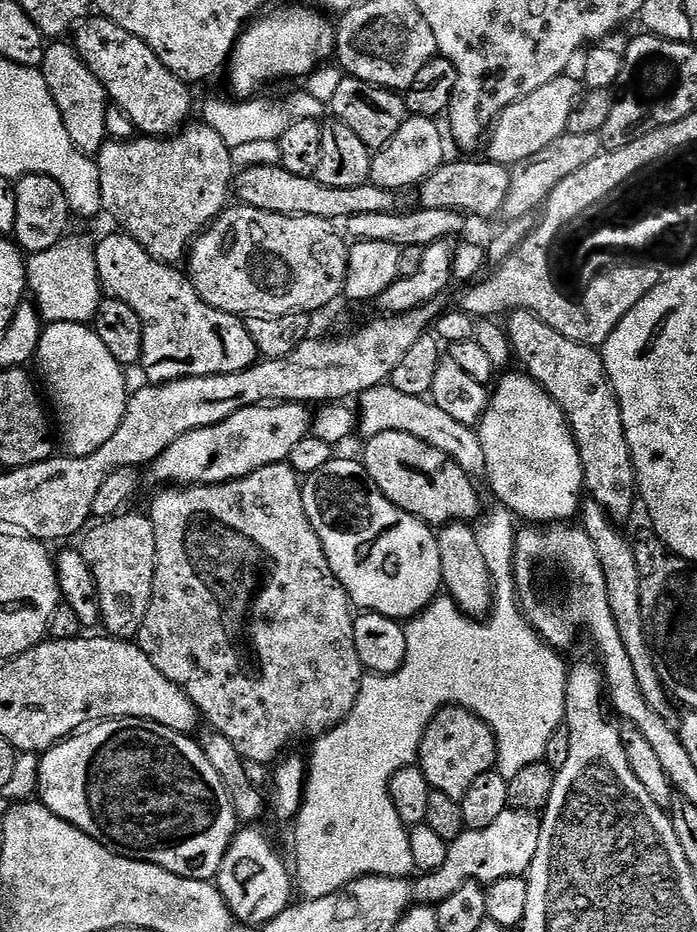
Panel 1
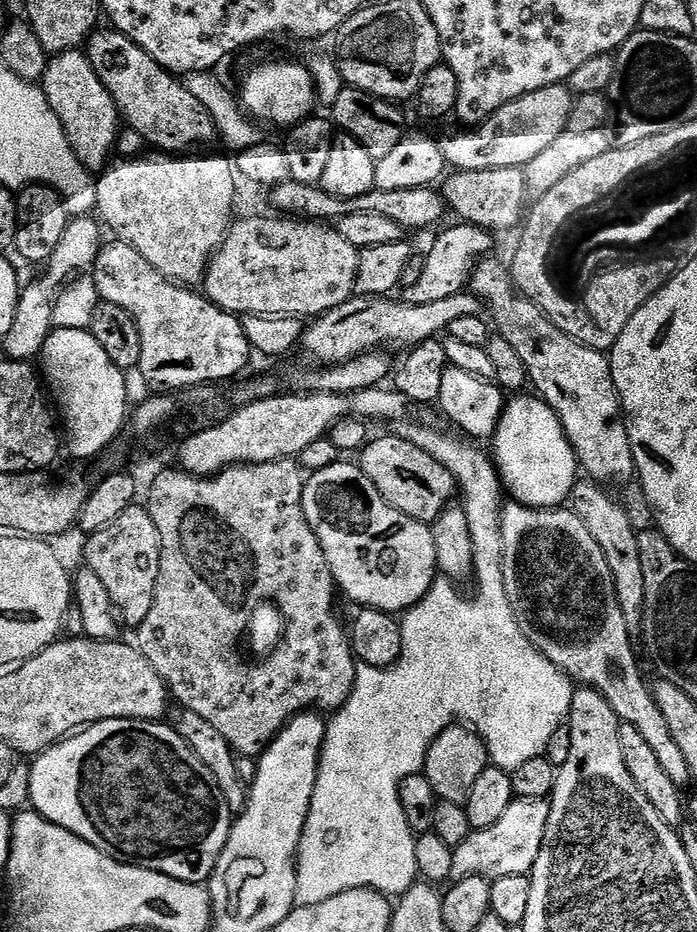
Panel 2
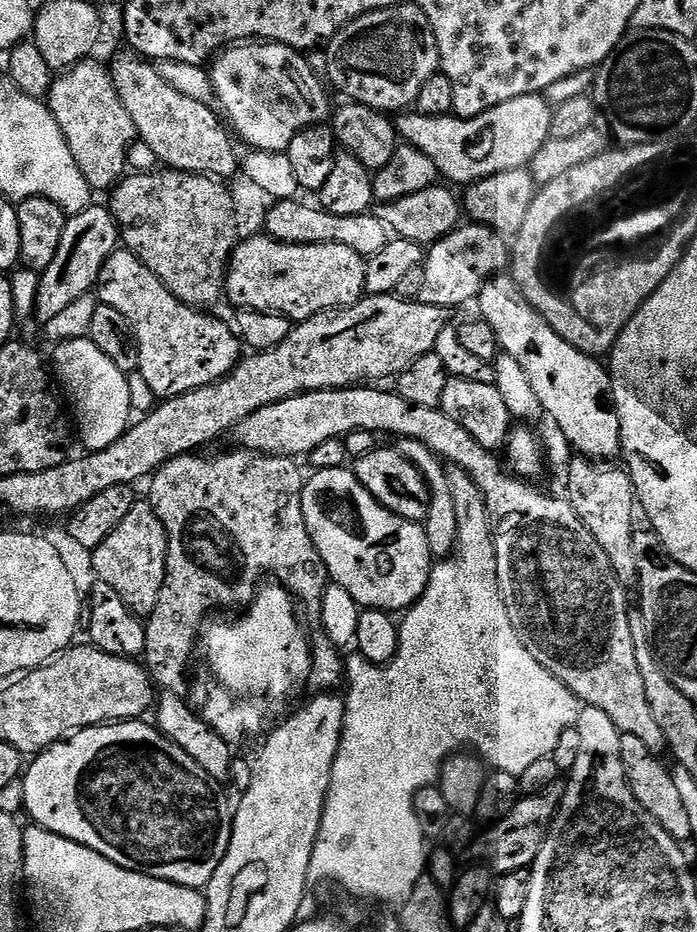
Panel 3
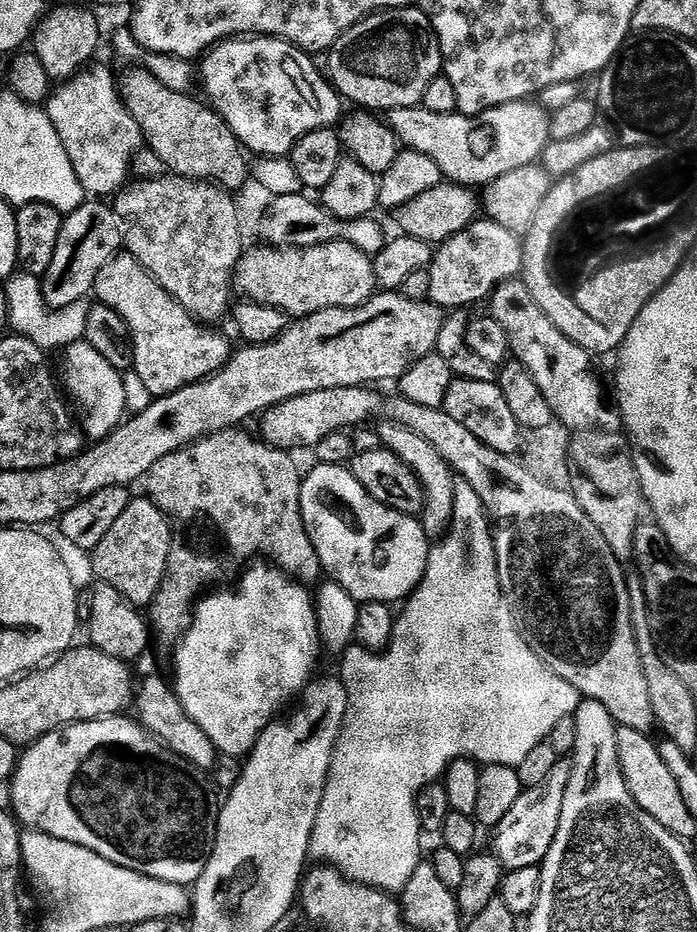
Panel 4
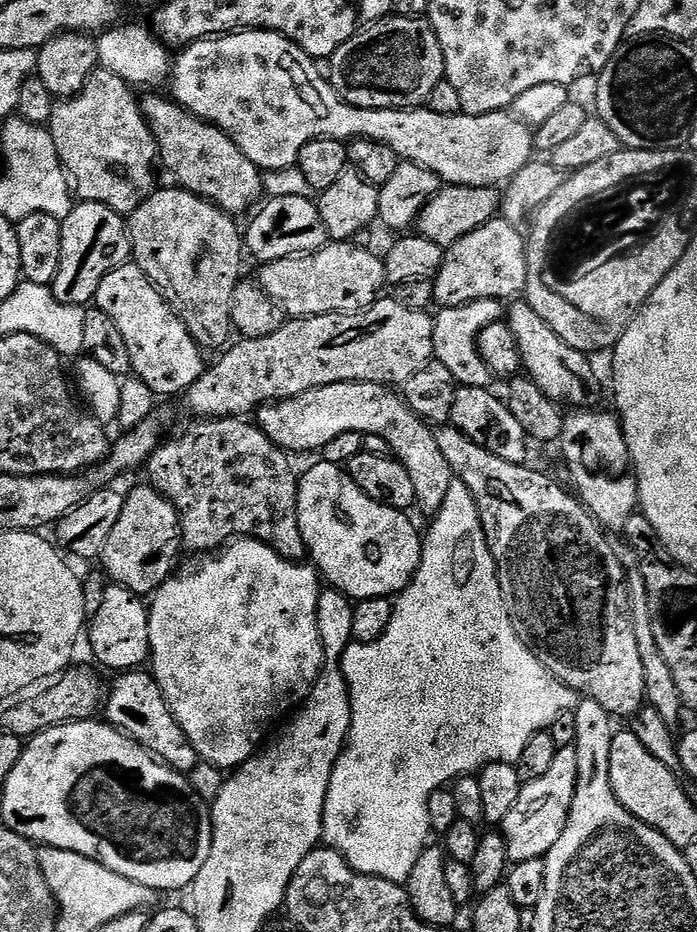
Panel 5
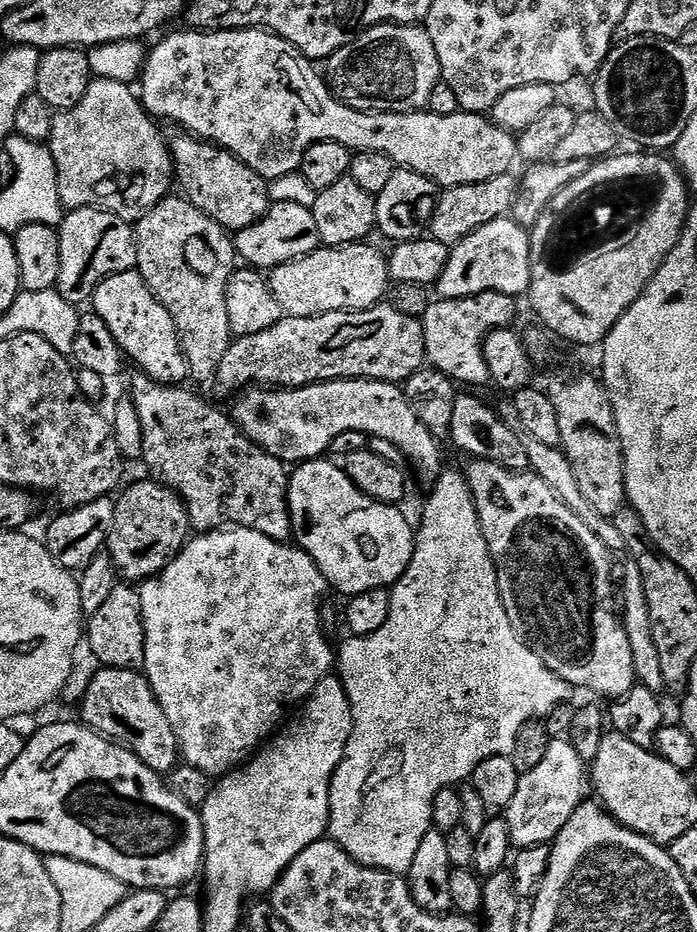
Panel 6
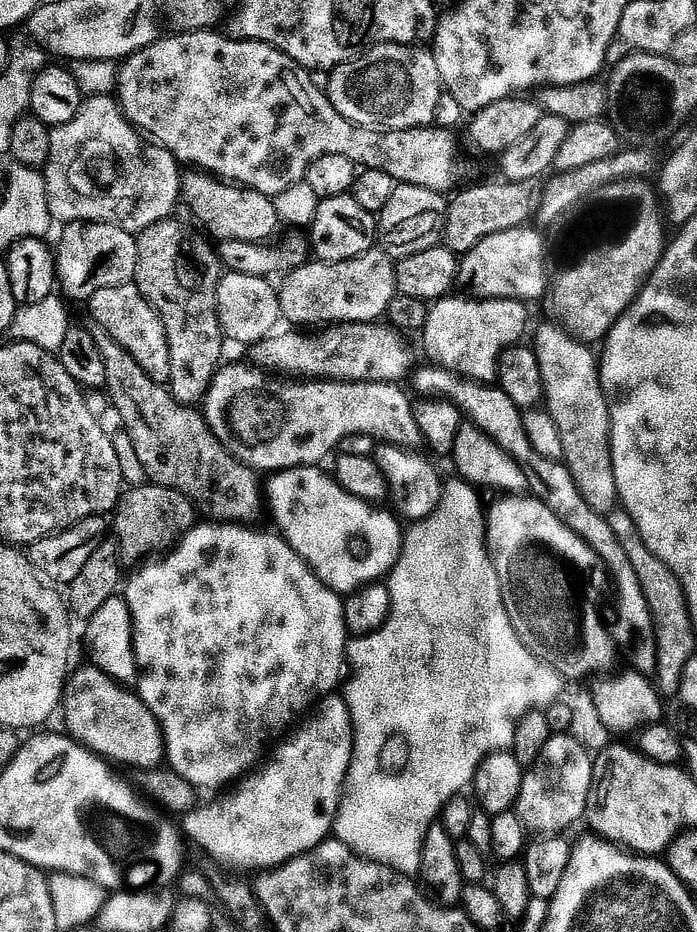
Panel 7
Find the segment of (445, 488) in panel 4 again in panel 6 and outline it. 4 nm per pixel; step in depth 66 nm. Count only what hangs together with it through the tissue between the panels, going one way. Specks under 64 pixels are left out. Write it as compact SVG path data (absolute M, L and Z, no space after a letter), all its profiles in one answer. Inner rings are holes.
M330 380L323 384L307 384L304 388L279 390L272 386L256 386L245 391L240 398L236 404L236 412L234 411L234 419L240 431L259 448L266 449L271 456L289 465L296 466L303 461L323 457L331 449L338 434L346 434L346 430L358 430L370 438L377 436L386 438L386 442L394 442L405 461L416 467L416 472L422 479L429 482L441 479L440 463L444 460L440 453L441 441L420 421L418 414L414 414L403 387L386 380Z

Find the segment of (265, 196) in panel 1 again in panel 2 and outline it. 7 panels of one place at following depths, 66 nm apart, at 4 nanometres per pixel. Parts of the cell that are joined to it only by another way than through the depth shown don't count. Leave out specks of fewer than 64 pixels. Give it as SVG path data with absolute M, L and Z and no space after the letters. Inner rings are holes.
M291 178L282 184L275 185L270 192L271 207L280 214L289 214L294 218L309 218L314 222L332 222L337 218L365 212L366 214L378 214L390 218L403 230L410 228L428 228L436 224L446 216L446 205L443 195L435 187L415 188L414 190L382 190L375 187L365 196L341 198L332 196L326 189L314 184L303 184Z

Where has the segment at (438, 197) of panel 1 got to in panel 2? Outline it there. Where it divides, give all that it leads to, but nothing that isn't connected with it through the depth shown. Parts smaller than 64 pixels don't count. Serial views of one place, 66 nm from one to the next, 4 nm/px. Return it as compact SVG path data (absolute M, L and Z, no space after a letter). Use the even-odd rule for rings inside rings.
M502 166L488 170L456 170L443 181L442 195L445 205L456 215L457 221L473 224L486 232L499 234L515 229L526 212L524 200L529 199L523 167ZM449 179L449 180L448 180ZM448 180L448 181L447 181ZM521 215L521 216L520 216ZM517 223L517 224L516 224ZM516 224L516 225L515 225Z

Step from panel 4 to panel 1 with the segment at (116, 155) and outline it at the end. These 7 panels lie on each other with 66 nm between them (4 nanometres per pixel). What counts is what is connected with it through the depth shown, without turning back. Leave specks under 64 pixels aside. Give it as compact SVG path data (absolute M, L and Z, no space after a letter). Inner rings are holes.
M52 42L45 47L42 71L46 78L46 86L62 114L62 122L66 126L66 134L70 134L70 142L74 142L78 151L95 157L110 136L108 92L102 86L102 82L94 78L94 74L78 55L75 47L71 43L64 43L68 42Z

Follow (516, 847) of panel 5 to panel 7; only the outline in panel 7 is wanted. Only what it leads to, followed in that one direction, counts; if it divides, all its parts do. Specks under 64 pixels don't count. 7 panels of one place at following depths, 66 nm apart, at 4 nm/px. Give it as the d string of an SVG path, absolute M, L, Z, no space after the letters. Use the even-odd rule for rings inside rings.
M572 734L553 735L540 759L525 771L520 800L514 809L525 829L532 834L564 834L571 824L585 819L592 793L593 757Z

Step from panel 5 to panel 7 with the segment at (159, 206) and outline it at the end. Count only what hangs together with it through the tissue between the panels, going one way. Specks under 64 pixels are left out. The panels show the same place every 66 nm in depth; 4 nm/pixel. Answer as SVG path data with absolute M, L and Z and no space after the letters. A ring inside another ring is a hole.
M169 218L139 233L136 241L138 266L135 283L164 320L172 362L170 391L176 400L189 406L199 405L207 397L212 380L225 359L226 345L218 304L221 253L212 249L213 241L200 232L179 224L176 218Z

